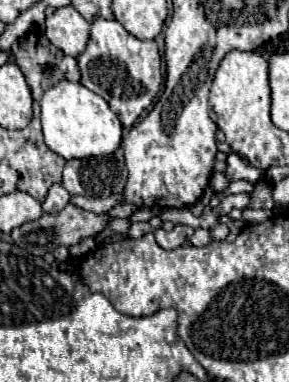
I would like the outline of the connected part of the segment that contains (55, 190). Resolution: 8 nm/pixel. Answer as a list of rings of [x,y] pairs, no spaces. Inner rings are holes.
[[[55,183],[49,189],[49,193],[47,193],[45,201],[43,201],[43,211],[45,213],[57,213],[57,211],[61,211],[69,203],[69,197],[71,197],[69,191],[61,183]]]

